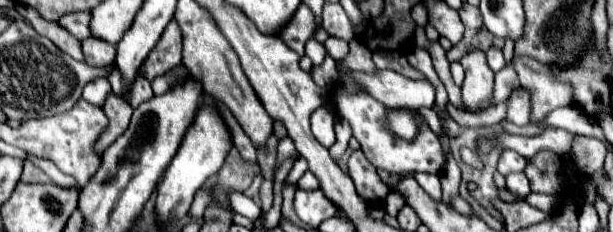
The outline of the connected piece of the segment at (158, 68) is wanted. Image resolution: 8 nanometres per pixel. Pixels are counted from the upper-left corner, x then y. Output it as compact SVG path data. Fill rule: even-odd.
M176 20L168 24L164 30L164 36L158 40L158 44L152 48L144 64L140 66L138 74L142 74L148 80L154 80L156 76L164 76L168 70L182 64L182 30Z

